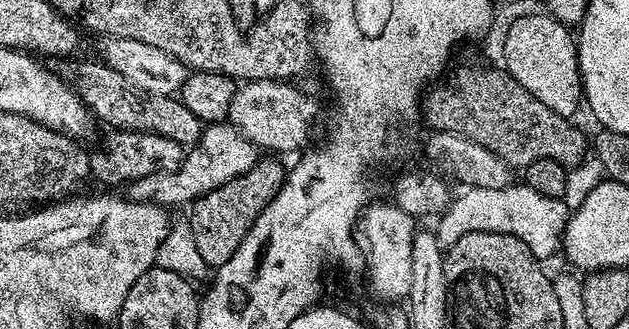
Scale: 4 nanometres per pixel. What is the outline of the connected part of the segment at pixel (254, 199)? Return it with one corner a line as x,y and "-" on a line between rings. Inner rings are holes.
260,158
248,172
225,182
225,186
217,186
206,192
190,205
191,233
193,242
197,242
197,254
206,262
208,269
217,270
237,254
237,246
249,234
253,222
265,210
265,206
279,193
279,187
285,179
285,168
275,160

